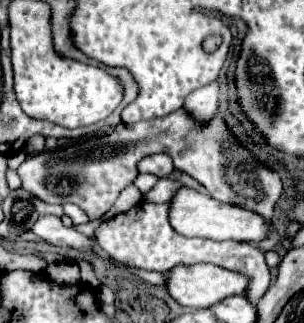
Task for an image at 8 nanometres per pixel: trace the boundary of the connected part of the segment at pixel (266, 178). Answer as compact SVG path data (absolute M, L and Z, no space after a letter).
M183 108L155 118L151 122L137 124L117 124L113 134L87 140L83 144L75 144L67 150L43 152L37 156L29 156L19 168L23 188L37 198L43 198L49 204L77 204L91 220L99 220L117 200L121 190L135 182L137 164L141 158L167 152L175 168L187 172L195 180L199 180L213 198L225 204L241 206L251 212L261 214L263 218L273 218L275 202L283 192L281 174L271 170L267 164L259 162L253 152L249 152L227 128L225 120L215 114L211 122L201 124L191 118Z

